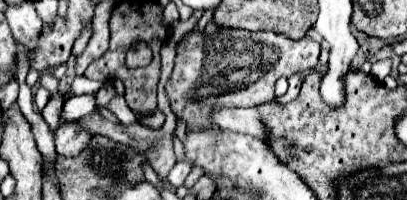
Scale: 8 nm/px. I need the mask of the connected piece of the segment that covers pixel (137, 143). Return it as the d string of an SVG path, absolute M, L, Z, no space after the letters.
M176 52L164 54L161 57L161 74L157 85L157 108L165 115L165 124L163 128L159 130L149 130L149 128L143 128L139 122L131 124L131 126L125 126L125 124L113 124L109 120L105 120L99 112L93 112L85 118L81 118L81 122L87 126L87 130L93 130L95 134L103 134L119 144L127 144L127 146L133 146L135 150L141 150L141 154L149 160L149 164L153 166L153 170L165 178L167 170L171 170L171 166L175 166L175 154L173 154L173 138L175 138L175 114L171 112L170 103L166 95L165 85L171 76L171 72L174 65Z

